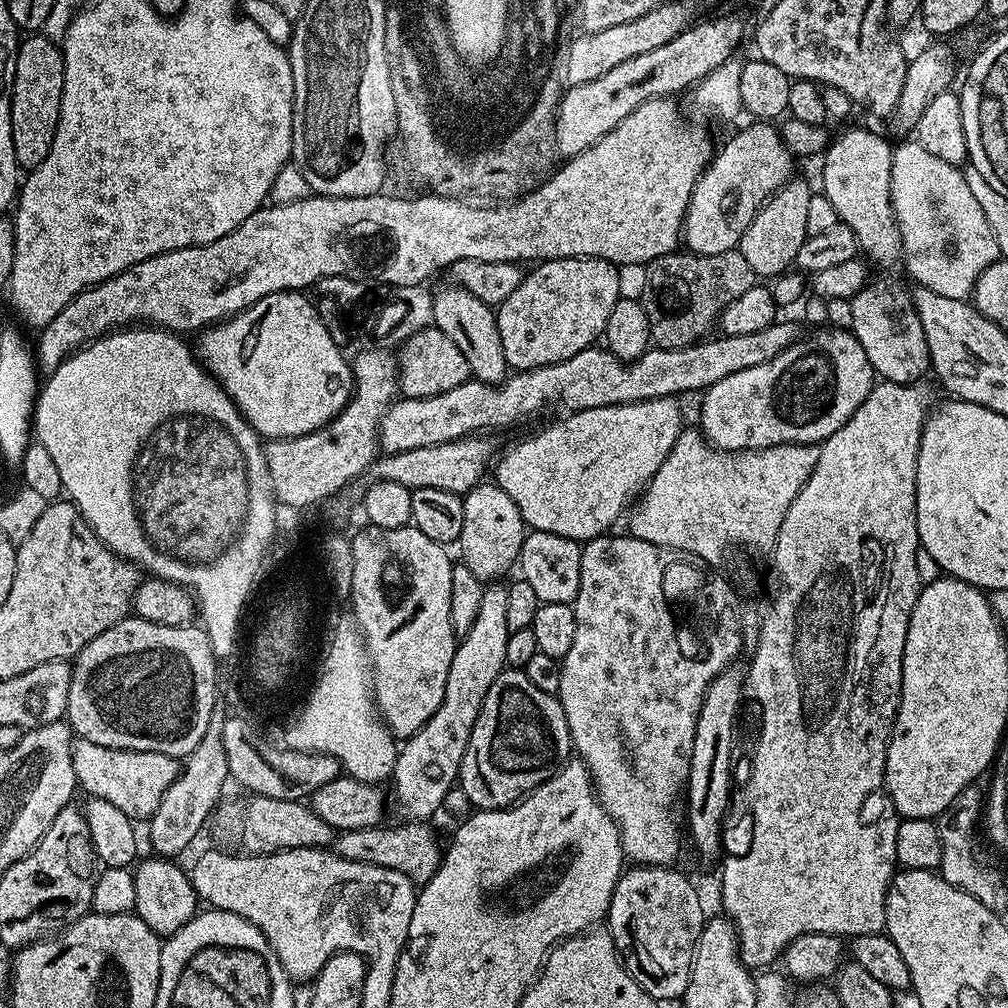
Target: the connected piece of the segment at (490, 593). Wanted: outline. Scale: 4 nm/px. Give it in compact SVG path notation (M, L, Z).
M500 586L485 587L474 626L470 626L465 636L459 637L454 662L450 662L450 674L446 674L446 694L442 694L442 706L434 710L431 718L413 736L407 737L399 745L390 780L396 783L396 812L401 821L428 822L436 811L439 813L443 809L446 794L457 783L460 775L462 758L466 754L474 722L478 722L482 702L490 686L494 686L494 678L498 678L508 664L508 590L504 586L496 587Z

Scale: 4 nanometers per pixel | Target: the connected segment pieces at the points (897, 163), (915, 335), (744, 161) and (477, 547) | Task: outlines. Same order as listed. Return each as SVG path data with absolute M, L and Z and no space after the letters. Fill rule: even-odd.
M896 144L892 150L892 177L890 178L892 209L896 215L896 225L900 231L902 264L908 267L915 283L922 288L932 288L943 296L968 298L975 293L976 283L986 269L1000 256L998 242L990 234L986 214L974 199L970 186L966 186L963 171L950 162L942 162L935 154L930 154L921 144Z
M892 284L865 286L852 297L852 325L850 331L856 341L866 350L873 373L890 384L911 384L912 376L929 375L930 361L926 334L918 318L918 310L912 301L912 293L906 287L895 288ZM873 287L873 288L872 288Z
M752 122L749 125L749 128L734 133L725 142L724 149L721 152L719 149L713 155L692 192L688 213L684 215L682 240L687 251L695 252L697 256L733 251L739 245L742 234L750 226L750 222L758 214L758 210L780 187L793 179L794 157L792 151L784 144L784 137L780 135L777 125L772 122Z
M481 482L471 488L463 497L464 521L458 549L462 563L474 573L481 582L496 582L499 576L513 571L520 559L522 542L526 535L526 525L520 508L495 482Z

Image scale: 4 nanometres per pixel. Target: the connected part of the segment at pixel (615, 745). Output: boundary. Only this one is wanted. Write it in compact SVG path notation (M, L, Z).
M625 534L625 536L612 535L596 536L593 540L587 541L580 550L582 554L582 578L578 582L578 594L574 601L578 630L574 633L574 643L570 645L570 650L564 655L560 665L562 682L560 683L558 699L566 714L566 722L570 726L575 755L582 758L584 763L587 764L596 794L600 797L600 804L606 809L608 815L618 822L620 845L625 857L636 866L645 864L668 866L673 863L672 859L680 852L680 826L682 830L682 824L681 821L679 824L676 819L679 816L681 819L682 816L682 793L685 791L688 771L690 770L688 755L694 750L694 730L698 722L698 714L702 710L704 695L712 679L719 672L729 667L735 661L732 659L743 650L744 636L742 633L736 632L740 630L729 630L726 634L722 634L719 642L714 645L714 659L711 662L708 664L688 664L688 660L684 660L684 656L680 656L680 652L676 652L676 640L672 640L672 623L668 621L668 612L664 612L664 600L661 599L661 575L665 570L667 560L665 549L631 534Z

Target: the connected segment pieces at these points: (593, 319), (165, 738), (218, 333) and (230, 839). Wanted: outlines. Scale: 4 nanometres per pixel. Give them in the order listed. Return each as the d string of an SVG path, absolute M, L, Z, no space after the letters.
M571 256L565 260L545 260L537 263L524 281L498 306L496 321L502 338L502 354L506 354L509 369L527 370L547 364L560 364L578 354L583 348L593 347L603 337L610 310L622 299L620 292L621 269L611 260L596 260L593 256Z
M125 618L119 620L114 626L107 628L102 634L98 634L98 638L91 640L74 657L66 720L73 733L79 739L89 740L98 746L134 750L135 752L157 752L158 754L166 754L173 758L185 758L201 742L202 736L206 733L206 728L210 723L211 712L218 703L218 697L216 697L216 676L218 677L218 661L215 653L212 652L212 643L208 640L208 634L204 631L203 627L186 624L162 626L158 622L150 622L149 620Z
M293 290L291 292L275 292L266 298L262 298L258 302L254 302L245 310L239 312L237 316L229 316L223 323L217 322L201 331L200 336L200 352L198 348L198 356L205 368L219 380L220 385L228 392L229 398L233 400L236 407L247 420L249 426L255 432L259 432L261 437L268 440L289 440L295 436L302 434L310 434L314 430L318 430L322 426L326 426L333 418L347 406L351 400L354 391L354 377L349 361L344 361L341 345L334 342L334 338L330 338L330 330L326 330L326 326L322 326L322 318L319 316L317 305L311 300L308 301L303 291Z
M265 796L243 797L245 800L228 800L216 808L210 820L210 828L216 831L216 836L221 840L223 847L235 850L237 853L250 856L265 856L268 852L279 852L281 848L328 848L334 840L334 830L330 822L318 818L318 814L304 800L279 800Z

